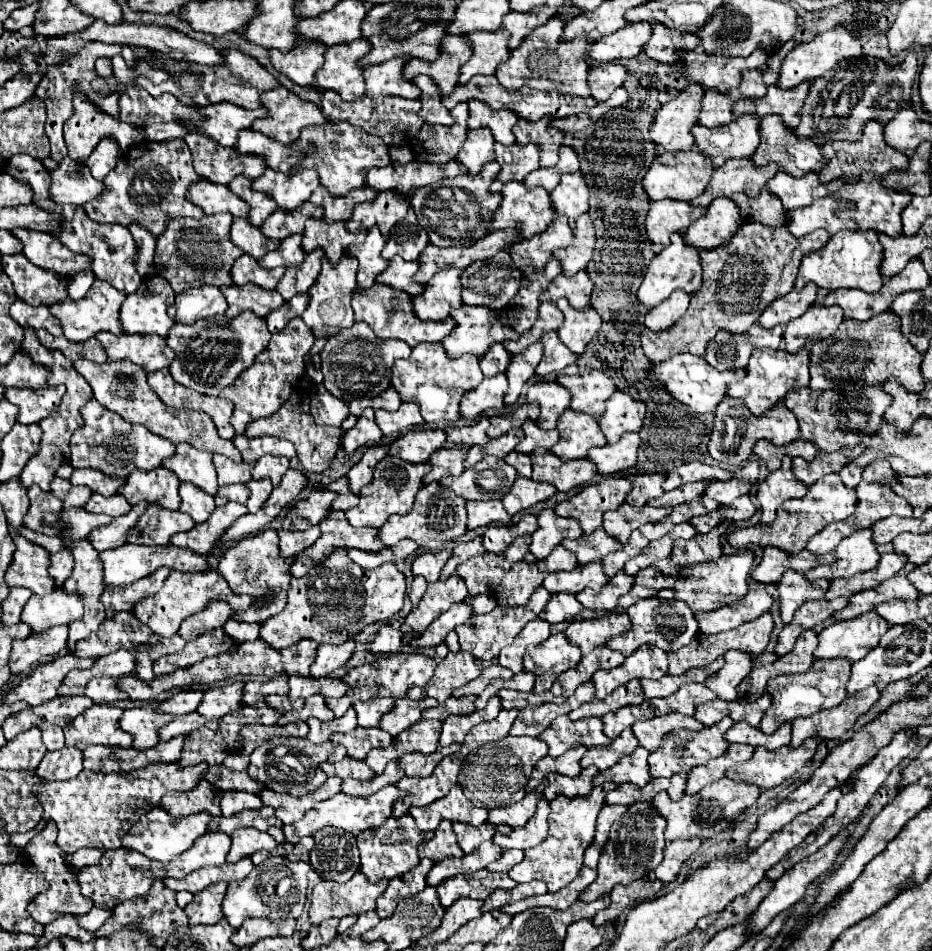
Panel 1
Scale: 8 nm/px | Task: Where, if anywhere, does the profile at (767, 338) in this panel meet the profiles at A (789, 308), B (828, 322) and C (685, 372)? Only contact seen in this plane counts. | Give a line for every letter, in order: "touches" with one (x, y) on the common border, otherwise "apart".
A: touches (769, 328)
B: touches (782, 337)
C: touches (716, 368)

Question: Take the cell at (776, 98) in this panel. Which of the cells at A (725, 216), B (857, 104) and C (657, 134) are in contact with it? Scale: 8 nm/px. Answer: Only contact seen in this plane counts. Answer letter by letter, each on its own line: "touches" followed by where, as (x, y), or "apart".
A: apart
B: touches (802, 106)
C: apart

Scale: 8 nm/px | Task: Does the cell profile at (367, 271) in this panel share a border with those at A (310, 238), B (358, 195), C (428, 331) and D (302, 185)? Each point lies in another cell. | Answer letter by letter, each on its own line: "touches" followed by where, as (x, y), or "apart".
A: touches (355, 244)
B: apart
C: touches (365, 289)
D: apart

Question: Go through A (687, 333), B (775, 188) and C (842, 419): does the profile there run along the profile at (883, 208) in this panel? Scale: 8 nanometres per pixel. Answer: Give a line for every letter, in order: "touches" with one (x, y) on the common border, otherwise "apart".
A: touches (808, 234)
B: touches (816, 200)
C: apart

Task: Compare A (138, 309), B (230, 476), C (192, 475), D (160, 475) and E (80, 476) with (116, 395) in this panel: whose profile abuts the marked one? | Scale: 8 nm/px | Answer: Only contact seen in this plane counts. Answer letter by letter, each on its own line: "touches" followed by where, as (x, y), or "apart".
A: apart
B: touches (227, 457)
C: touches (194, 448)
D: apart
E: apart

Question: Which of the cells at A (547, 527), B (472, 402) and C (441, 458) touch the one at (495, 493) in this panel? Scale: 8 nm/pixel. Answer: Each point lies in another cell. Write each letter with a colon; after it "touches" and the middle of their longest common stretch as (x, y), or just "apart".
A: apart
B: apart
C: touches (452, 476)

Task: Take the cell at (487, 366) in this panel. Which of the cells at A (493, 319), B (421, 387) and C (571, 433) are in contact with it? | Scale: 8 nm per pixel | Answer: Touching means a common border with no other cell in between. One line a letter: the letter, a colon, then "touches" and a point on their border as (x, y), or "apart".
A: touches (490, 346)
B: touches (480, 368)
C: apart

